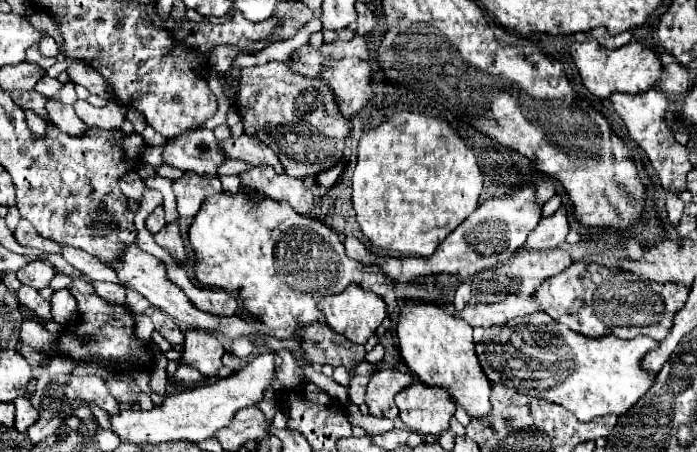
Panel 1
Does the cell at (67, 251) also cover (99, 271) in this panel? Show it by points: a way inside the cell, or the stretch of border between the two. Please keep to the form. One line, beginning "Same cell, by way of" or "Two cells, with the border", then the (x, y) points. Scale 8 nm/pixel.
Same cell, by way of (83, 263)

